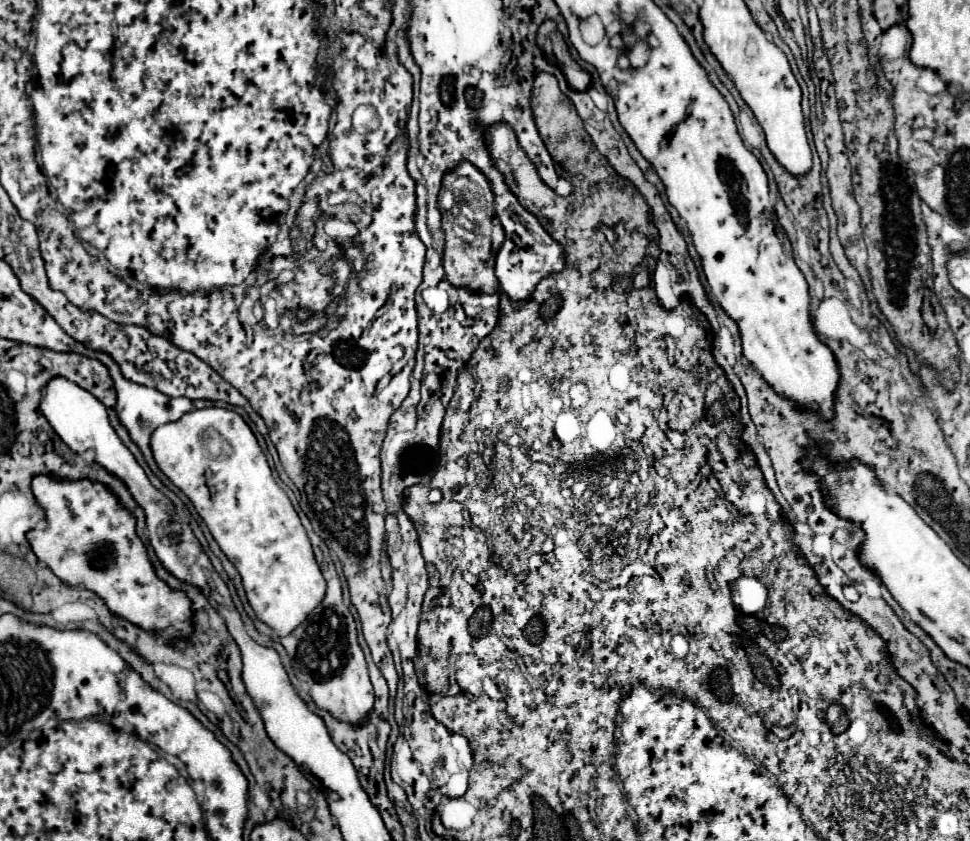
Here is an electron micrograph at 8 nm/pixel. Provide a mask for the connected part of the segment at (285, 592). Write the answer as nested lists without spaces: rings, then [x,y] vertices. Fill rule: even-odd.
[[[225,408],[193,410],[177,422],[159,426],[151,436],[151,450],[161,472],[191,498],[197,514],[241,574],[247,600],[257,618],[271,626],[279,638],[291,634],[323,600],[325,580],[315,562],[307,532],[289,496],[273,480],[267,458],[247,422],[237,412]]]

